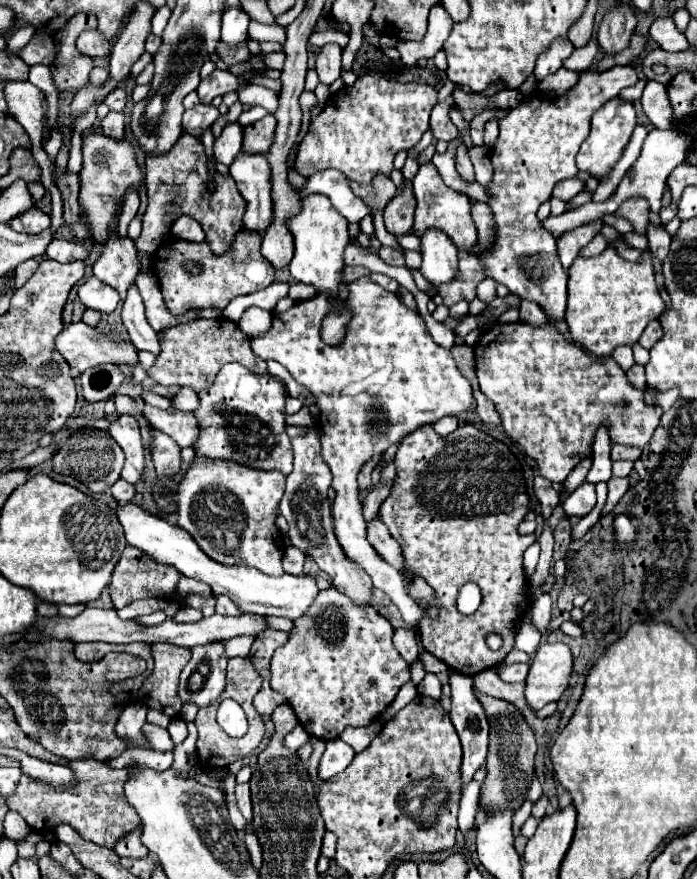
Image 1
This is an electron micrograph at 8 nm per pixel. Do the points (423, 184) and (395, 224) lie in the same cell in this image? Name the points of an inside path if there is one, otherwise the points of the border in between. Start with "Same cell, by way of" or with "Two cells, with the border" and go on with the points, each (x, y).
Two cells, with the border (411, 233), (411, 229), (413, 228), (415, 222), (416, 205), (412, 181)

